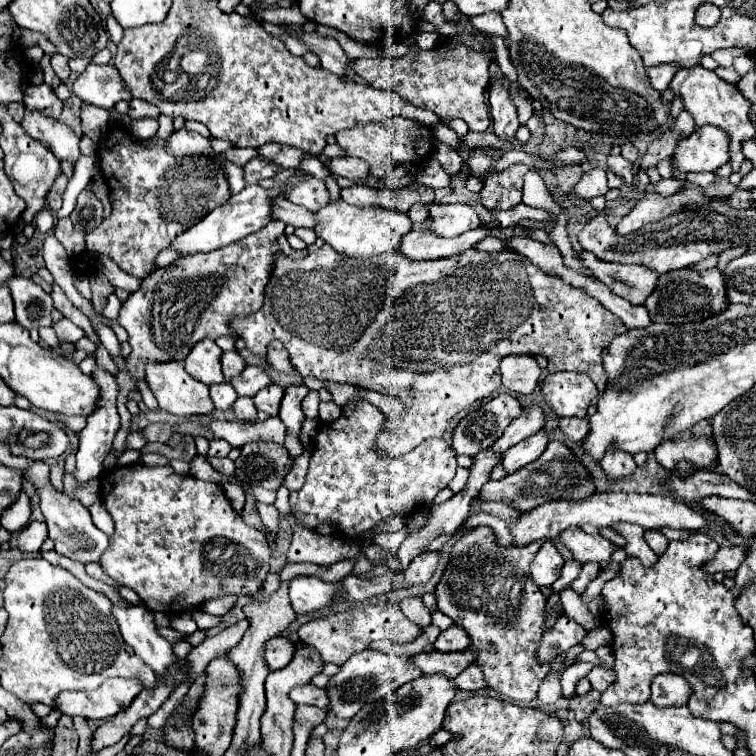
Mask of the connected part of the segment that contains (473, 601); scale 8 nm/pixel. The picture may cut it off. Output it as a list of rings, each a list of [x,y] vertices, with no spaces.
[[[489,525],[473,527],[449,549],[449,565],[435,587],[437,609],[449,615],[455,625],[463,627],[471,643],[479,647],[477,665],[485,673],[489,687],[517,703],[533,701],[551,669],[535,659],[535,649],[545,631],[545,595],[529,575],[531,559],[545,541],[549,539],[539,539],[525,547],[501,547],[495,543],[495,533]]]

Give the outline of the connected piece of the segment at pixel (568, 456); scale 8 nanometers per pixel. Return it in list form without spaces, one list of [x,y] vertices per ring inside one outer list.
[[[555,439],[549,441],[545,453],[537,461],[521,467],[519,471],[507,475],[501,481],[487,481],[483,485],[481,499],[503,501],[509,507],[515,507],[515,511],[525,513],[547,501],[555,501],[555,499],[579,501],[579,499],[587,499],[593,493],[595,493],[595,483],[591,479],[591,473],[581,465],[581,461],[571,453],[571,449],[563,441]]]

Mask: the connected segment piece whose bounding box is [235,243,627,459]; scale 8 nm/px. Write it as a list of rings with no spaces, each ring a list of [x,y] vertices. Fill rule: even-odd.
[[[325,243],[321,249],[317,249],[315,253],[305,257],[303,261],[293,261],[293,259],[289,259],[285,255],[279,255],[279,259],[275,263],[275,269],[271,273],[271,281],[265,287],[265,303],[263,303],[263,307],[259,309],[259,313],[249,315],[247,319],[235,319],[235,331],[247,343],[247,349],[251,349],[253,355],[259,355],[259,357],[265,357],[267,355],[267,345],[271,341],[279,339],[287,347],[293,367],[303,377],[313,375],[313,377],[317,377],[321,381],[353,383],[353,385],[359,385],[363,389],[379,391],[379,393],[391,395],[391,397],[397,397],[399,391],[403,391],[403,389],[411,389],[413,401],[411,401],[411,405],[405,405],[405,417],[389,417],[383,423],[383,427],[381,427],[381,431],[377,435],[375,451],[385,459],[393,459],[393,457],[409,453],[413,447],[417,447],[421,441],[425,441],[429,437],[443,437],[443,431],[445,431],[447,423],[451,421],[451,417],[455,417],[459,411],[463,411],[465,407],[469,407],[475,401],[489,399],[493,395],[493,391],[499,389],[497,373],[499,373],[501,357],[511,355],[511,353],[545,355],[549,359],[549,367],[547,367],[549,373],[555,373],[555,371],[585,371],[593,379],[597,389],[603,393],[605,385],[607,385],[607,373],[603,369],[601,351],[605,347],[609,347],[611,339],[615,339],[617,335],[625,333],[627,327],[623,325],[623,321],[617,315],[607,311],[597,299],[589,297],[583,289],[575,289],[575,287],[563,283],[561,279],[547,275],[545,271],[535,267],[527,257],[523,257],[523,255],[519,255],[515,251],[483,253],[483,251],[477,251],[477,249],[467,249],[461,255],[451,255],[451,257],[435,259],[435,261],[411,261],[405,255],[401,255],[401,251],[389,251],[389,253],[379,255],[379,257],[357,259],[357,257],[347,257],[343,253],[337,253],[331,245]]]

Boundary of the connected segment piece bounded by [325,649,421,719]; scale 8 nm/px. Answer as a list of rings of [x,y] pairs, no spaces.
[[[367,649],[361,655],[353,655],[345,665],[341,665],[341,671],[329,679],[329,685],[325,687],[331,699],[329,711],[333,711],[341,719],[351,719],[363,705],[379,701],[381,697],[389,695],[391,691],[399,689],[419,675],[421,671],[417,667],[411,667],[405,655],[389,655],[383,651]]]

